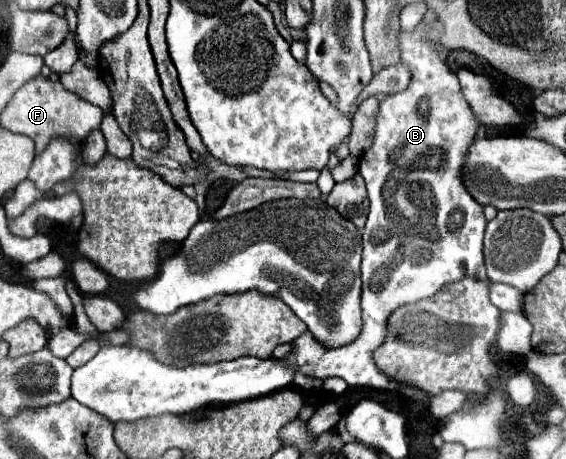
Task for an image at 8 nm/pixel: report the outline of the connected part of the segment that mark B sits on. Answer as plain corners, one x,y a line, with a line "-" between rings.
422,22
414,34
406,34
402,32
400,34
400,48
402,48
402,60
410,66
412,70
412,82
410,86
404,90
404,92
398,92
394,96
386,96
380,100
380,110
378,110
378,116
376,116
376,130
374,130
374,144
366,150
366,154
360,158
360,174
366,182
366,188
368,188
368,198
370,198
370,214
368,214
368,222
366,226
362,228
362,246
364,246
364,252
362,252
362,332
360,336
352,342
352,344
346,344
346,346
340,346
340,348
324,348
324,344
320,344
320,340
316,340
312,336
312,332
304,332
302,336
298,336
292,346
294,350
286,356
286,358
268,358
268,360
260,360
260,358
252,358
252,356
242,356
242,358
236,358
236,360
230,360
230,362
218,362
218,364
196,364
196,366
188,366
188,368
172,368
172,366
166,366
166,364
160,364
150,352
146,350
140,350
140,348
130,348
130,346
102,346
100,352
90,360
86,362
84,366
76,368
74,370
74,376
72,376
72,398
78,400
80,404
96,410
98,414
102,414
104,418
108,418
112,424
116,422
134,422
138,418
148,418
148,416
160,416
160,414
186,414
186,412
192,412
192,410
198,410
210,402
222,402
222,404
232,404
232,402
242,402
242,400
250,400
250,398
258,398
258,396
266,396
270,392
276,392
276,390
282,390
286,386
292,384
294,380
294,374
300,372
304,376
312,376
312,378
332,378
332,376
338,376
338,378
344,378
350,386
368,386
368,388
380,388
380,390
390,390
392,388
392,378
388,378
384,372
380,372
374,364
374,350
380,348
380,344
384,344
386,340
386,326
388,326
388,316
396,310
396,308
402,308
404,304
412,304
412,302
418,302
422,298
430,298
434,296
442,286
446,284
452,284
452,282
458,282
466,276
470,278
476,278
476,280
486,280
486,270
484,270
484,258
482,258
482,238
484,238
484,228
486,228
486,218
484,218
484,206
480,206
464,188
462,180
458,178
458,168
464,164
464,158
466,158
466,152
468,152
468,146
472,144
472,140
476,138
476,132
480,130
480,122
476,120
470,104
464,100
462,96
462,90
460,90
460,84
458,84
458,78
456,74
448,68
448,64
440,58
438,50
436,50
436,42
440,38
440,30
442,28
436,28
436,22
434,24
426,24

